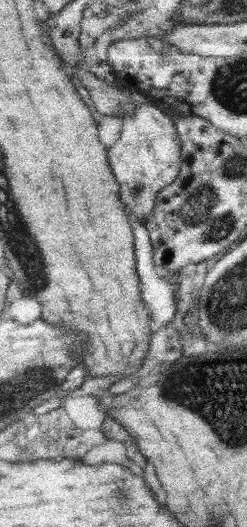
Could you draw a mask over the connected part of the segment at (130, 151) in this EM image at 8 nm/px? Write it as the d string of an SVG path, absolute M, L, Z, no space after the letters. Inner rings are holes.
M137 103L131 113L120 119L120 138L108 148L108 163L119 183L123 208L143 226L147 214L155 206L156 194L176 178L182 148L178 145L173 122L154 104Z

